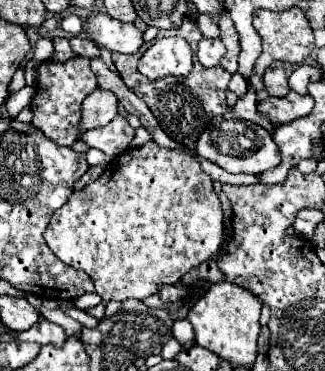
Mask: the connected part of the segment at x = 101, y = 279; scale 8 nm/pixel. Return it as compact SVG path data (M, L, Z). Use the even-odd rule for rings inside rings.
M149 140L141 148L129 148L117 156L115 162L105 166L105 172L83 190L77 190L69 200L53 214L45 242L51 252L77 270L83 270L95 284L95 292L105 300L143 300L157 294L161 284L177 284L185 272L211 260L219 252L225 240L223 212L217 194L213 192L213 180L201 170L199 160L185 150L161 148Z

